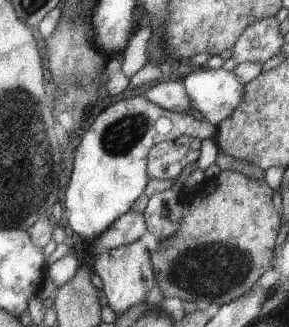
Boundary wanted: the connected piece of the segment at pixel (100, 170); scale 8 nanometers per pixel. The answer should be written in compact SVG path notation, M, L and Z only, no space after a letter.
M144 95L126 98L104 109L80 137L80 142L73 149L74 160L70 183L64 194L64 212L67 226L76 236L82 236L86 242L98 239L122 215L131 210L134 201L144 193L148 184L147 158L150 149L158 143L176 140L179 136L189 136L198 140L215 138L217 126L202 123L188 113L166 110L153 103Z

